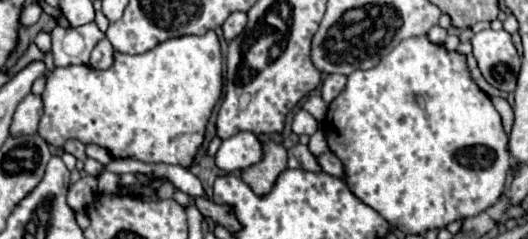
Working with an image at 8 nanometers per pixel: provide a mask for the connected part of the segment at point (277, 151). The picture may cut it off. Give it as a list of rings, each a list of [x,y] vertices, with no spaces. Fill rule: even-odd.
[[[266,142],[262,162],[246,168],[242,172],[242,178],[244,182],[248,182],[248,186],[252,186],[256,196],[266,196],[274,188],[276,178],[286,170],[286,162],[288,162],[286,148],[274,142]]]

